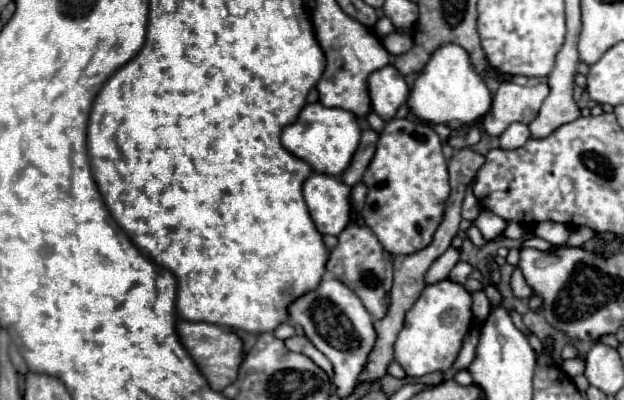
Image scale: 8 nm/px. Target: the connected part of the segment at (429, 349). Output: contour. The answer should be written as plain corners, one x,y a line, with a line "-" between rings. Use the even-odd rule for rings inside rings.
449,279
425,285
419,299
405,315
405,325
395,341
395,361
411,377
421,377
431,371
447,371
461,349
471,321
471,293
465,287

